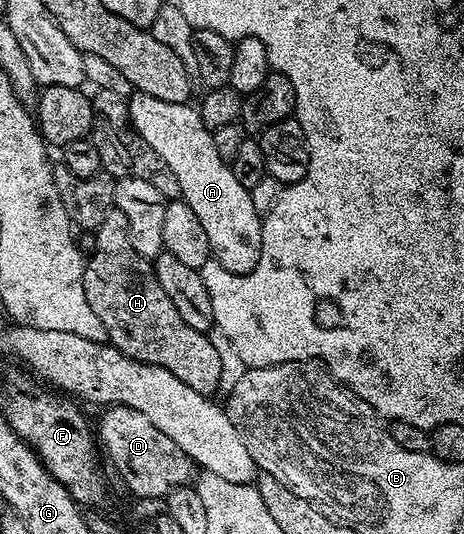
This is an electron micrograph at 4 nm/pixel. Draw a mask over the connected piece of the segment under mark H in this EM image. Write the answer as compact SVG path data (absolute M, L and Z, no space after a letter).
M111 207L101 229L103 244L96 246L95 253L83 266L85 298L93 314L101 318L107 340L129 358L169 370L169 374L181 378L181 382L193 386L193 390L216 393L221 378L217 346L208 333L193 330L193 326L188 326L181 314L177 314L177 306L169 302L169 294L165 294L161 282L157 282L152 261L133 250L128 230L125 214Z

